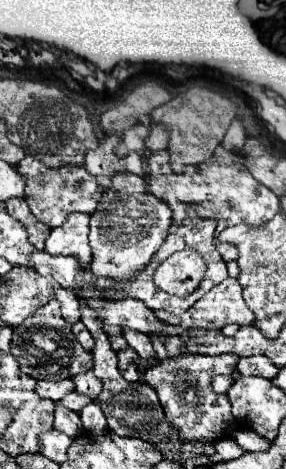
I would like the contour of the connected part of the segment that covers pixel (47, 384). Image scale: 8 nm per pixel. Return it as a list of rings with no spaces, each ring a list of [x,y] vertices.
[[[66,378],[66,380],[56,380],[56,382],[52,382],[52,380],[38,380],[38,384],[36,384],[36,392],[42,396],[42,398],[50,398],[50,400],[54,400],[54,402],[58,402],[58,400],[62,400],[68,392],[72,392],[74,390],[74,382],[70,380],[70,378]]]

